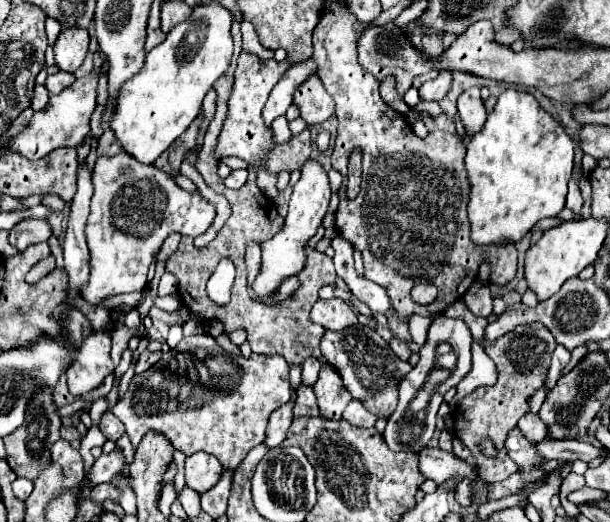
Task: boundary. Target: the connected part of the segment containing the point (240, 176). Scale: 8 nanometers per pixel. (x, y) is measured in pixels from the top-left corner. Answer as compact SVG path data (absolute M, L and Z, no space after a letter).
M233 170L231 176L225 178L223 182L225 182L229 188L241 188L241 186L247 182L247 178L249 178L247 170Z

